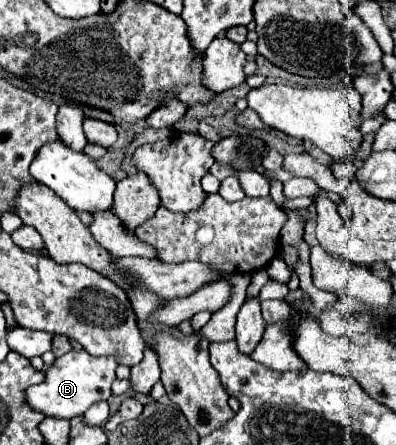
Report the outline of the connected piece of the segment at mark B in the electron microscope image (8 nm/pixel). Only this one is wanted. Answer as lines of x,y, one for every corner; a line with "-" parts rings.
72,349
46,369
46,379
42,383
32,385
24,391
26,403
46,417
74,419
78,415
84,415
90,405
106,401
112,395
110,385
116,379
116,367
118,363
114,357
94,357
84,349

